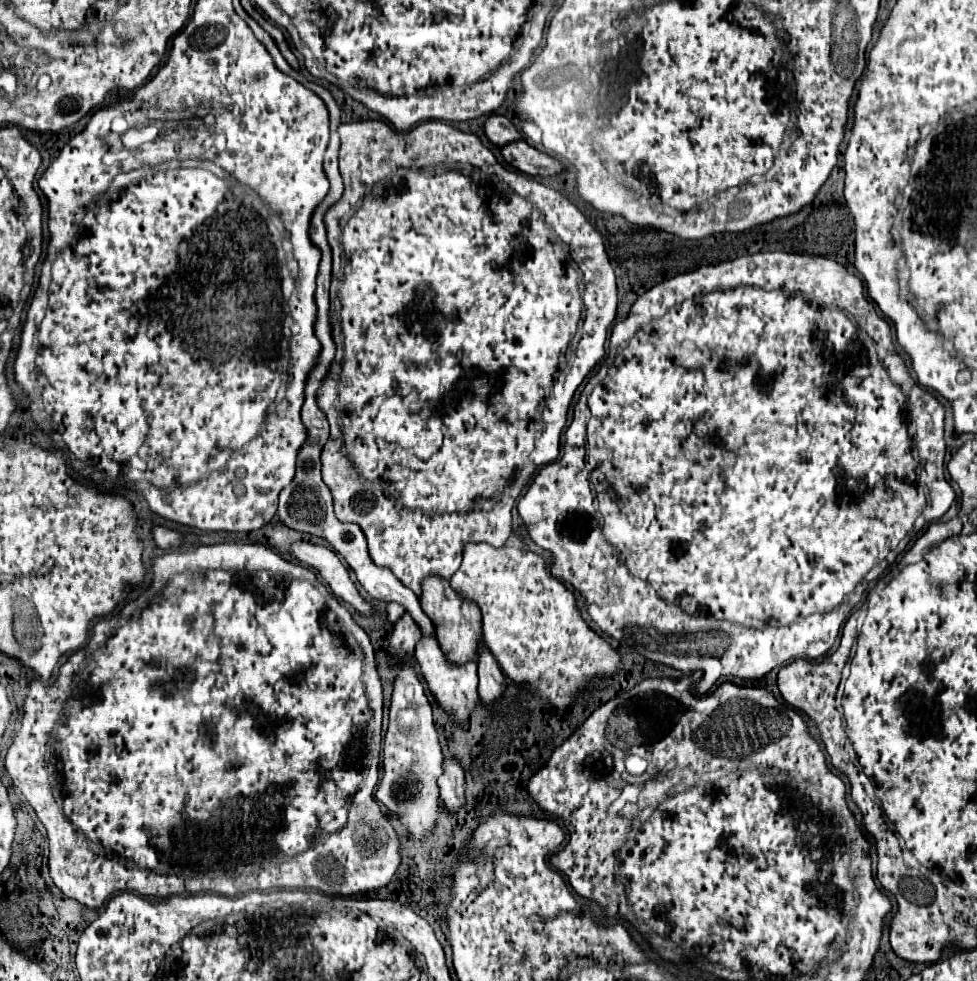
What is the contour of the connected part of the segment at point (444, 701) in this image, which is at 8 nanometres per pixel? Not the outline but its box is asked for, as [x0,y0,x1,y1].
[415,634,477,724]

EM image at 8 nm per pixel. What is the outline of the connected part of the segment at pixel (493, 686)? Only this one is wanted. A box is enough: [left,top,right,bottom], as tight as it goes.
[479,640,505,704]

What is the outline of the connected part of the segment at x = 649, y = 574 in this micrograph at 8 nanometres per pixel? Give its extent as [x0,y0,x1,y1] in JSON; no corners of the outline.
[517,252,955,696]

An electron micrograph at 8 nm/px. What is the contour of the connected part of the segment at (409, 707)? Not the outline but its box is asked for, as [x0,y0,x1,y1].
[375,660,443,838]

